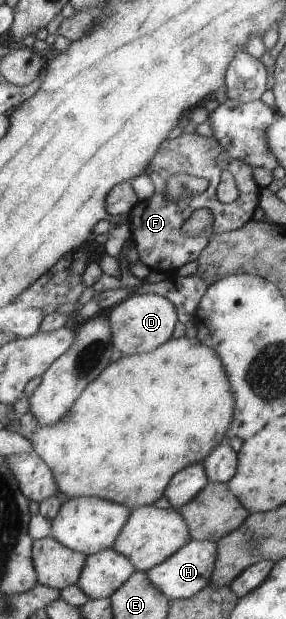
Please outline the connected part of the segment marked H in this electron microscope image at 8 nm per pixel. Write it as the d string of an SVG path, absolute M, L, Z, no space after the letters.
M190 540L182 549L171 555L147 571L152 585L168 595L171 601L174 599L188 599L200 593L211 584L214 570L218 561L218 543L214 541Z

